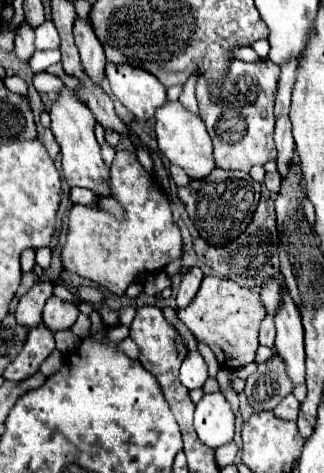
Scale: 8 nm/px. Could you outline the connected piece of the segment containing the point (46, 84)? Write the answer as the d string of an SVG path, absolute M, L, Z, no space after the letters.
M46 71L35 73L33 76L33 86L39 93L58 92L64 86L62 80Z

